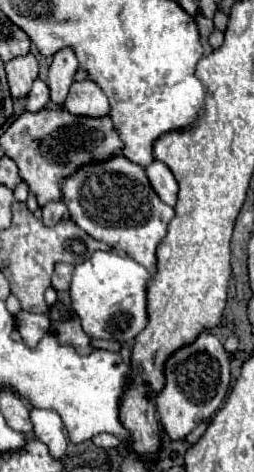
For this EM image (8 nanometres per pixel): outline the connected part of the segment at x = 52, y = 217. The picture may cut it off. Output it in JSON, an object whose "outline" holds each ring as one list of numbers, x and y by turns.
{"outline":[[49,202,43,208,43,224,45,226,55,226,63,218,65,212,67,212,67,206,63,202]]}

